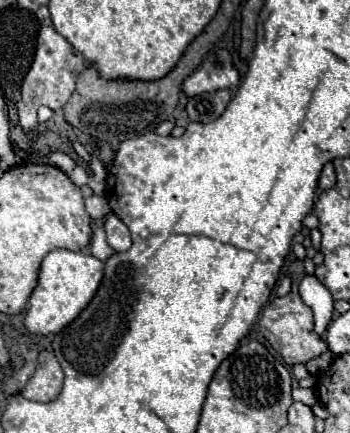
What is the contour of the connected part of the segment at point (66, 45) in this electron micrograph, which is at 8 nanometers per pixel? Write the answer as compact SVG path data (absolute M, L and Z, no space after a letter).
M41 27L39 35L37 35L37 51L35 51L35 59L33 65L23 81L21 93L23 99L17 103L17 111L19 111L19 125L27 131L33 131L37 127L37 109L41 106L50 107L52 110L60 109L67 103L67 99L71 97L71 93L75 91L75 79L77 75L85 69L85 57L77 55L71 47L71 43L59 35L53 27Z

